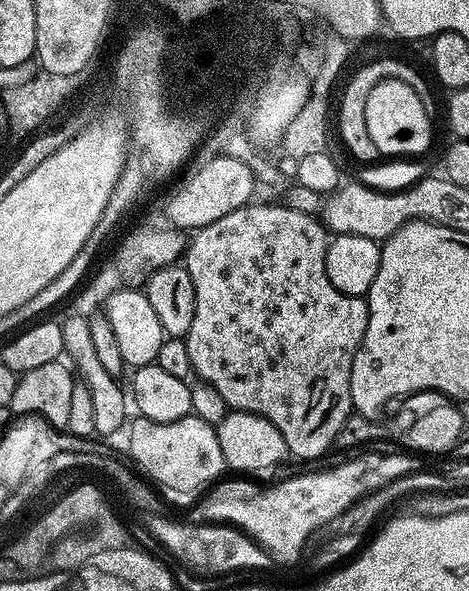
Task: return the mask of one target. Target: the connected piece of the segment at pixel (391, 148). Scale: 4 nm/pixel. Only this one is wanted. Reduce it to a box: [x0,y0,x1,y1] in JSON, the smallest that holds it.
[366,80,431,158]

